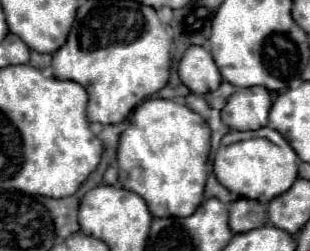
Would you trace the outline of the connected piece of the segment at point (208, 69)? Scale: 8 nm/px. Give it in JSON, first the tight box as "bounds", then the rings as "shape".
{"bounds":[179,46,221,94],"shape":[[[189,46],[179,62],[179,78],[193,94],[207,94],[221,84],[219,68],[203,46]]]}

